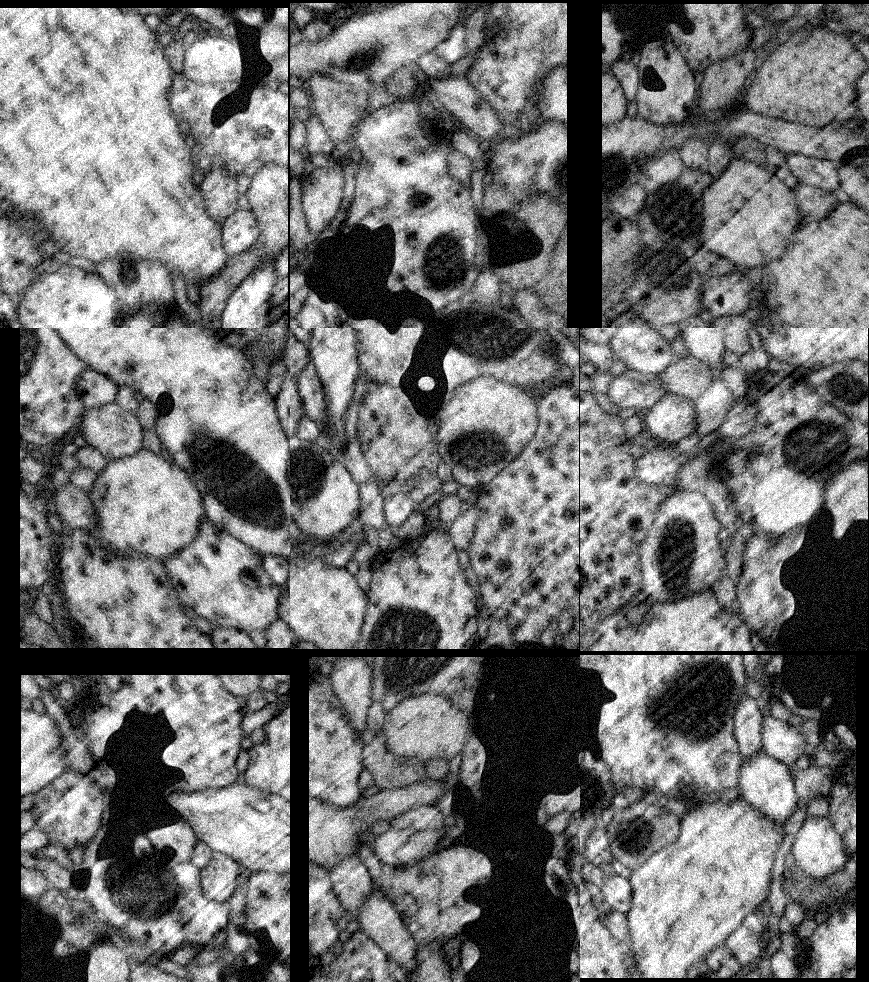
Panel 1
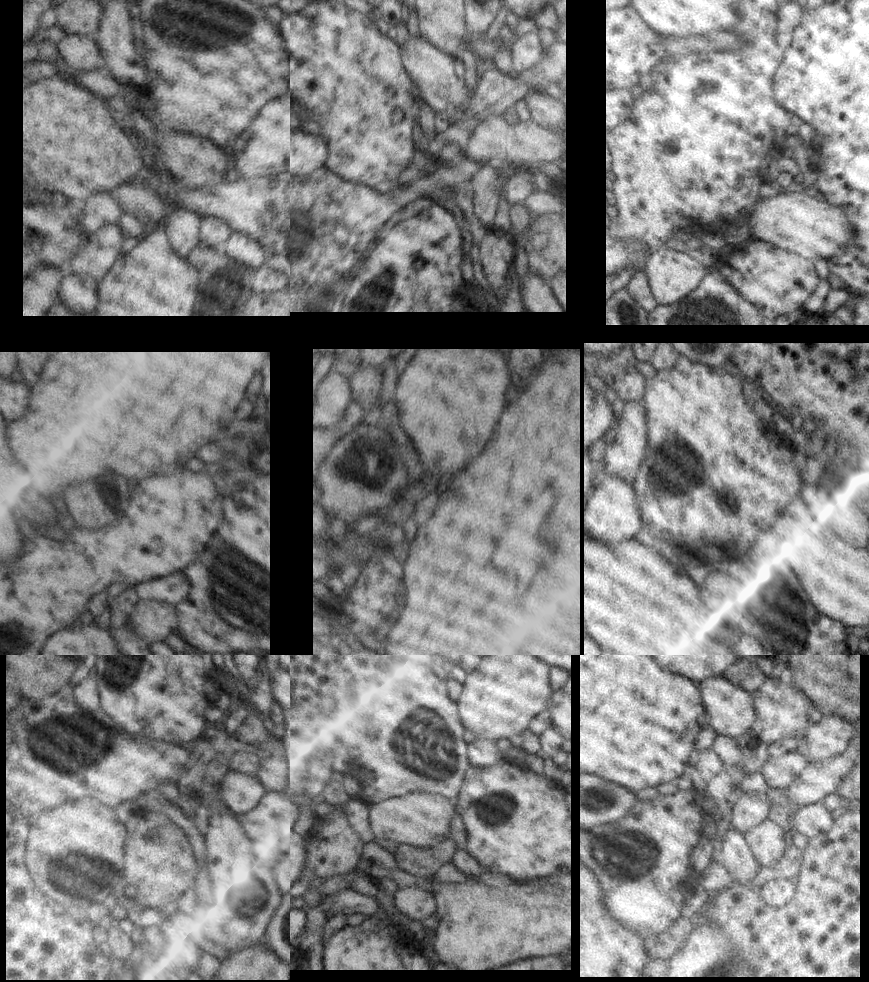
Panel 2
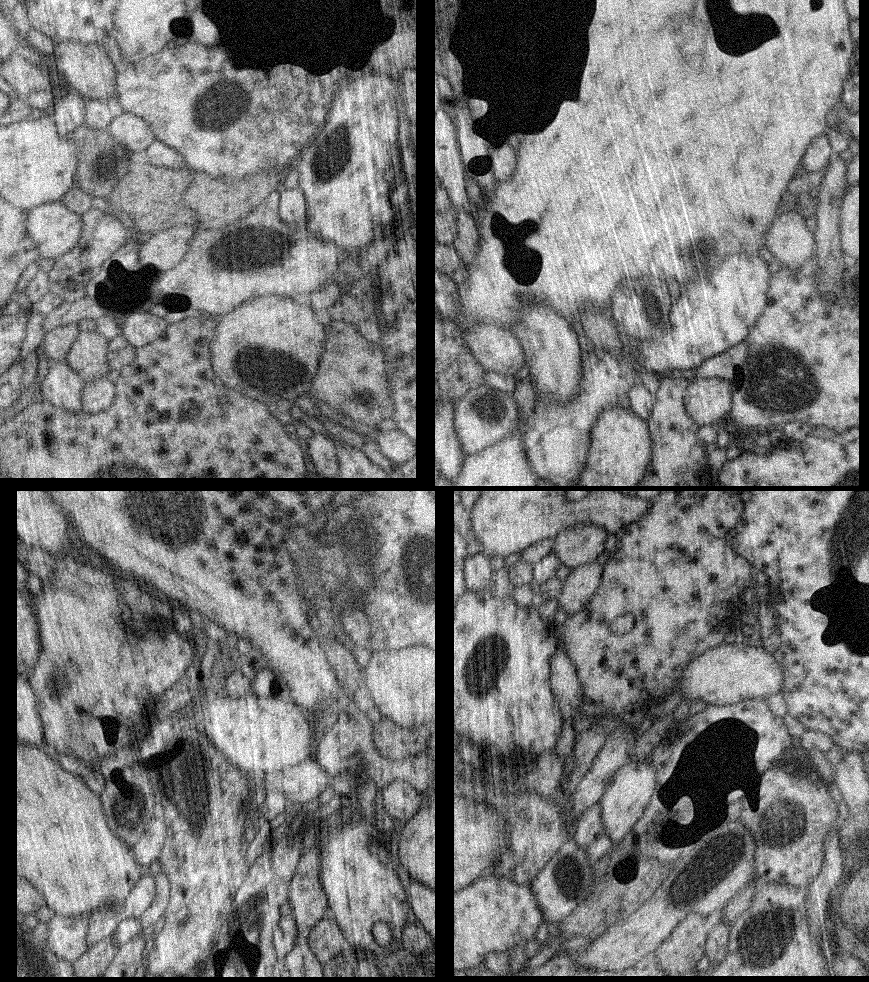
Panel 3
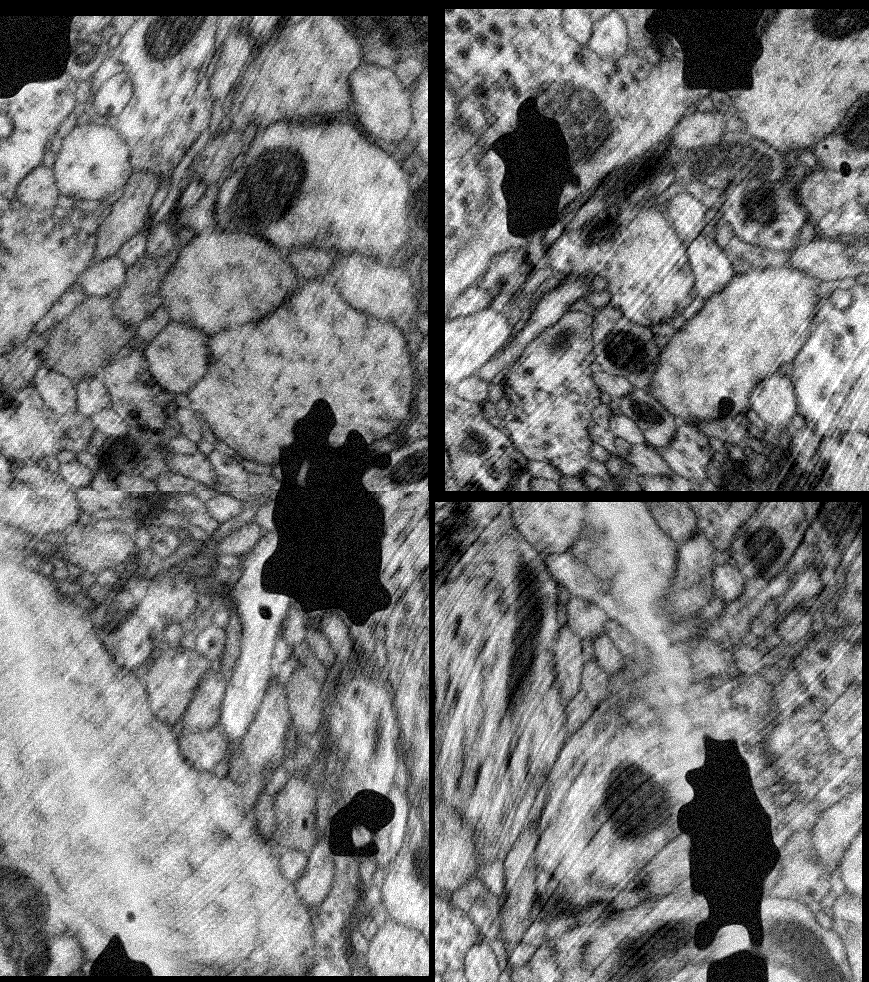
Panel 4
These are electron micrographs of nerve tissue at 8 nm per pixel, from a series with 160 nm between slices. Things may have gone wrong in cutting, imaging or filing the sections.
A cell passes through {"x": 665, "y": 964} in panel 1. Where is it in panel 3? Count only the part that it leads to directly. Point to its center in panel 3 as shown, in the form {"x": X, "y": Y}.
{"x": 54, "y": 832}

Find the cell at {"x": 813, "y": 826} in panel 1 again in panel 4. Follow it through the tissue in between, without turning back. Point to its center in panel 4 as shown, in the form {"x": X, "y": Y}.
{"x": 774, "y": 401}

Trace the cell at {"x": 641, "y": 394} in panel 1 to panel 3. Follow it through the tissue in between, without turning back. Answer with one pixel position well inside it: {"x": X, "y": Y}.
{"x": 140, "y": 328}

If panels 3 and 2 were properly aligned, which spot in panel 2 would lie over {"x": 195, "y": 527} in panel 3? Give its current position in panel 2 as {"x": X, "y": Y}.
{"x": 811, "y": 358}

